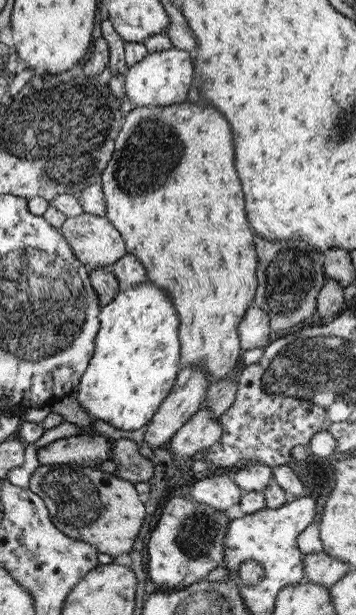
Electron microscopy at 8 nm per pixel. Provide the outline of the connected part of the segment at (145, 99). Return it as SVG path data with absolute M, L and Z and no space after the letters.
M175 47L159 52L147 53L139 62L129 66L124 72L124 94L134 107L167 106L185 101L189 87L193 83L193 54Z

